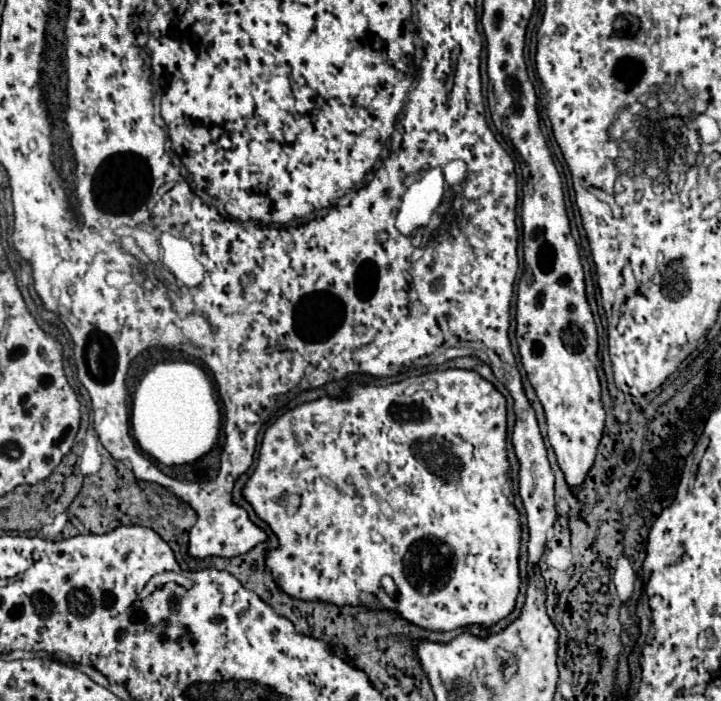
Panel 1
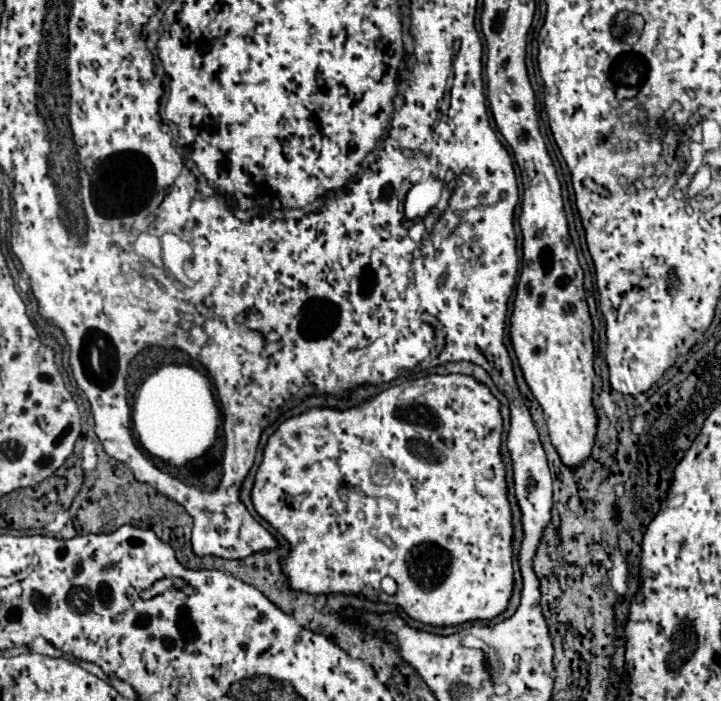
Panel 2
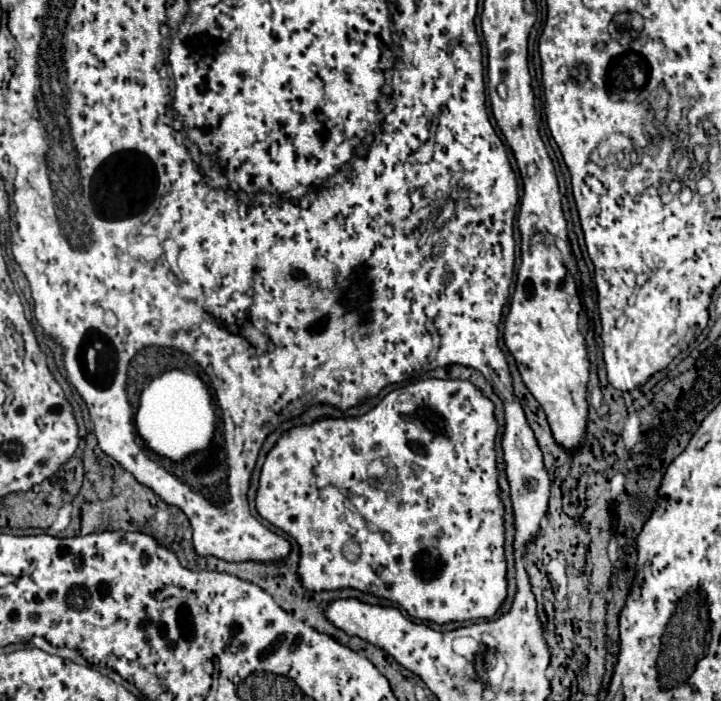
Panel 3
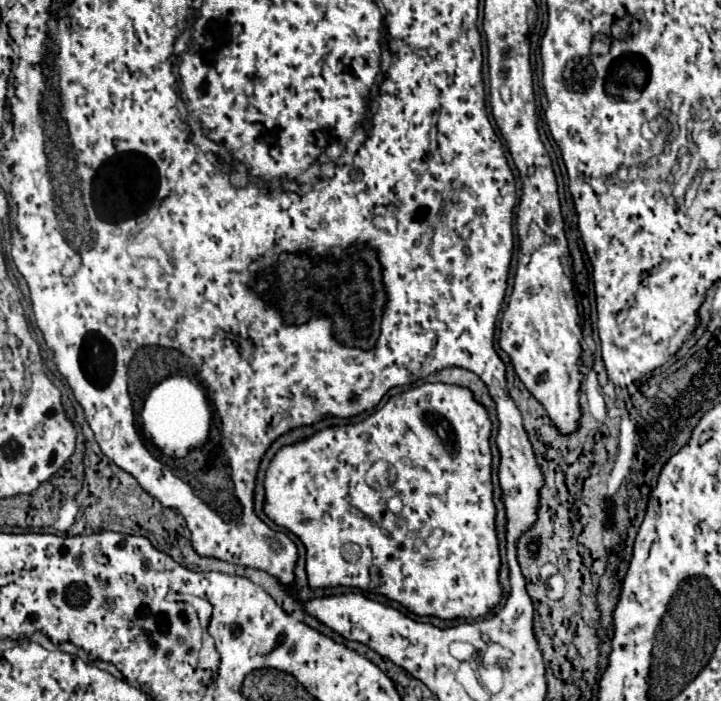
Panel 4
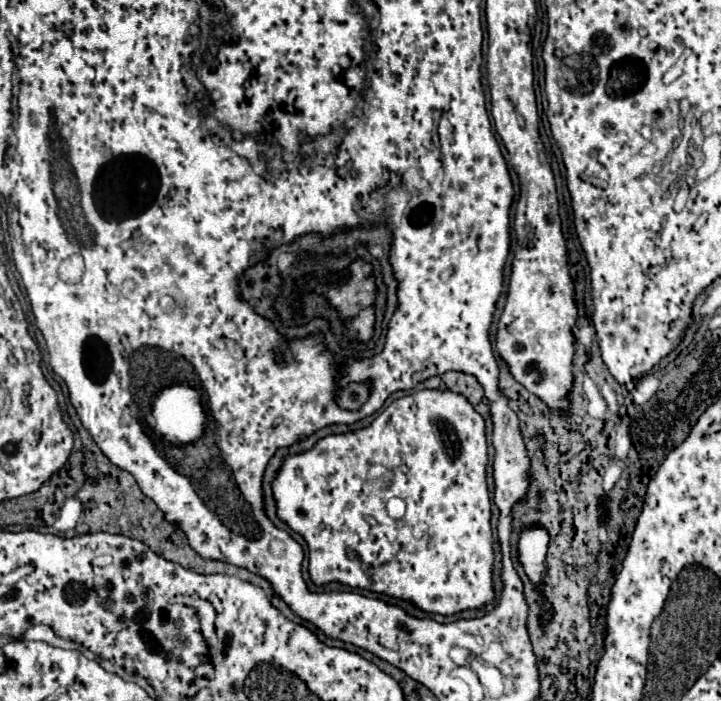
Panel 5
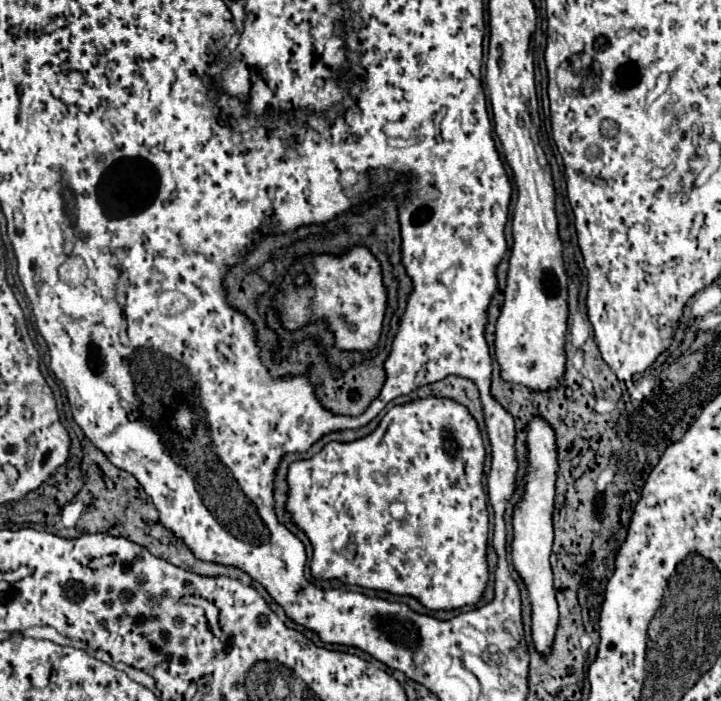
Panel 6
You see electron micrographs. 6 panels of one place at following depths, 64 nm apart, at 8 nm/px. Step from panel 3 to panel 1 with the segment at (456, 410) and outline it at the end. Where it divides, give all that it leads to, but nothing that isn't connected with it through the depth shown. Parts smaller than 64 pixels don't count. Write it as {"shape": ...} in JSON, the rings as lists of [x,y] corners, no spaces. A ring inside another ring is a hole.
{"shape":[[[464,368],[434,370],[386,386],[354,382],[344,390],[344,396],[340,398],[322,396],[318,400],[298,404],[296,408],[284,412],[272,426],[266,428],[260,444],[258,464],[252,476],[248,478],[246,486],[242,488],[242,496],[250,502],[256,516],[264,520],[278,536],[278,548],[266,552],[266,570],[272,574],[276,586],[290,598],[308,602],[320,600],[326,604],[334,604],[338,608],[366,606],[370,610],[392,610],[406,622],[436,632],[450,632],[472,624],[492,628],[498,620],[506,618],[514,610],[522,582],[518,570],[522,526],[520,526],[520,514],[514,506],[514,484],[510,480],[506,434],[508,434],[506,398],[476,370],[464,370]],[[424,382],[432,382],[432,388],[430,390],[418,388],[410,396],[406,394],[408,388]],[[386,574],[392,576],[396,584],[398,594],[394,598],[390,598],[380,586],[380,578]]]}

